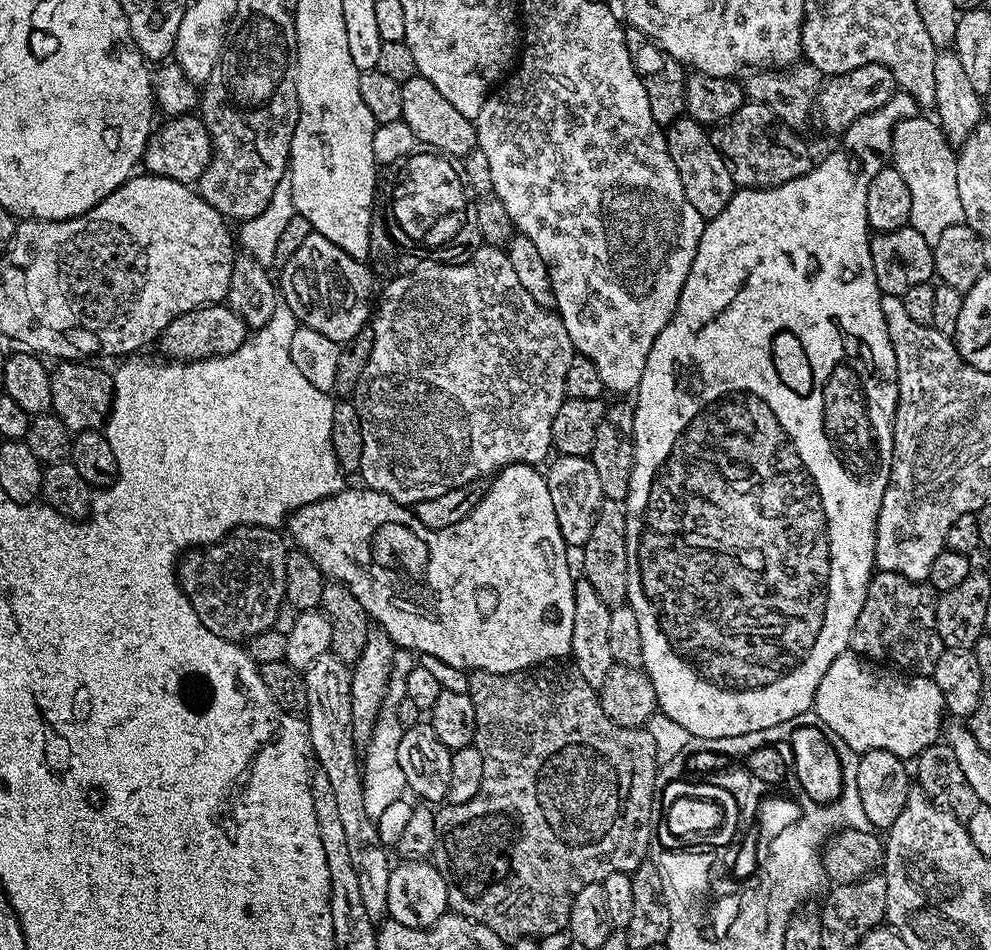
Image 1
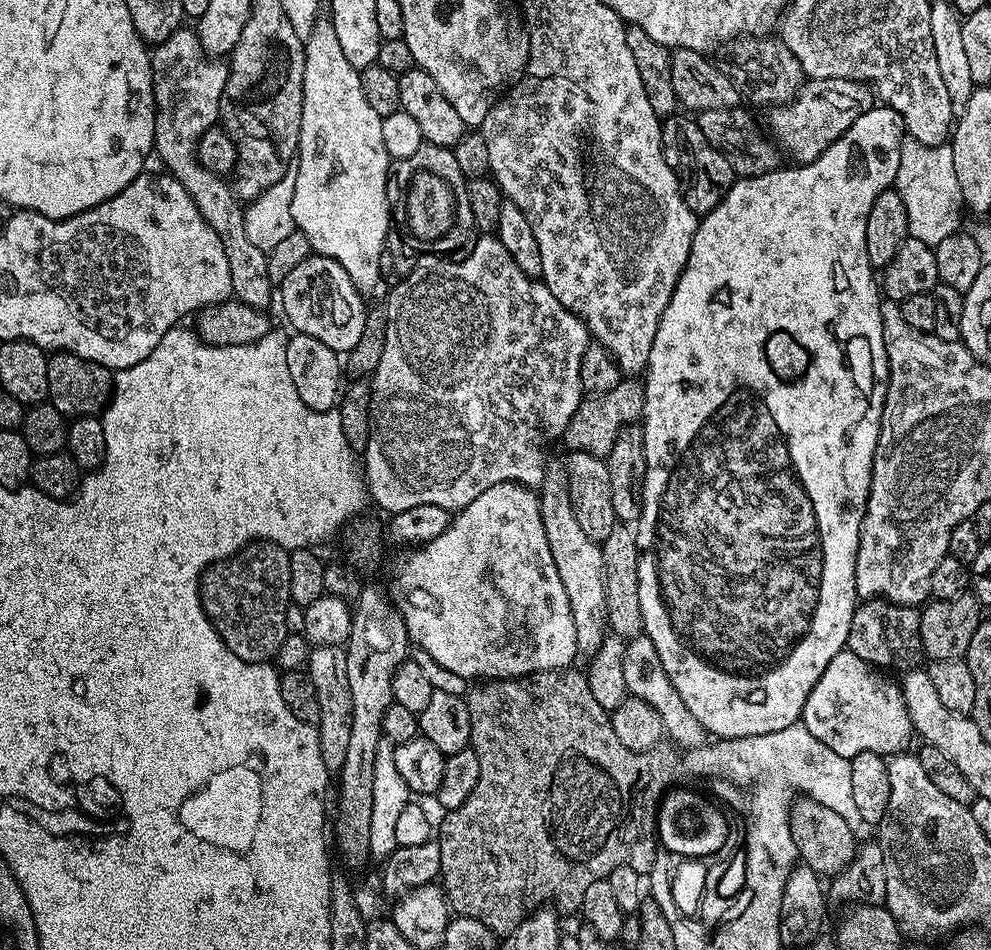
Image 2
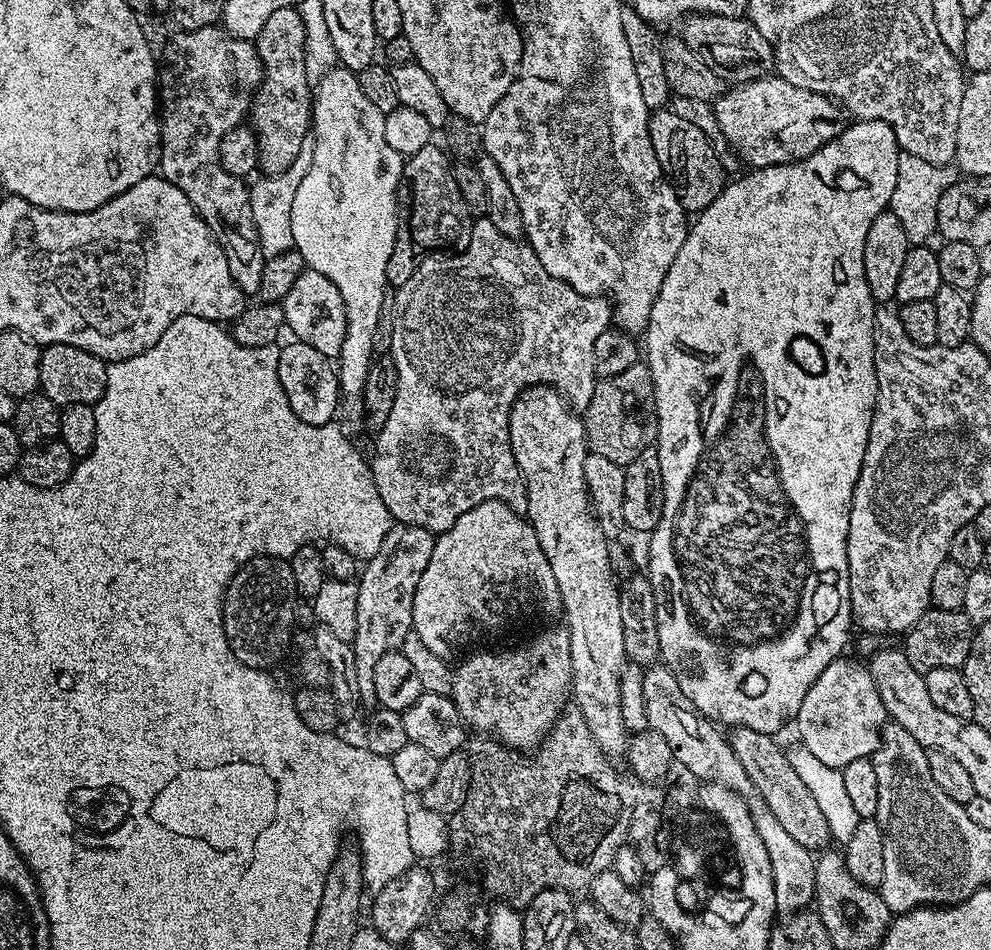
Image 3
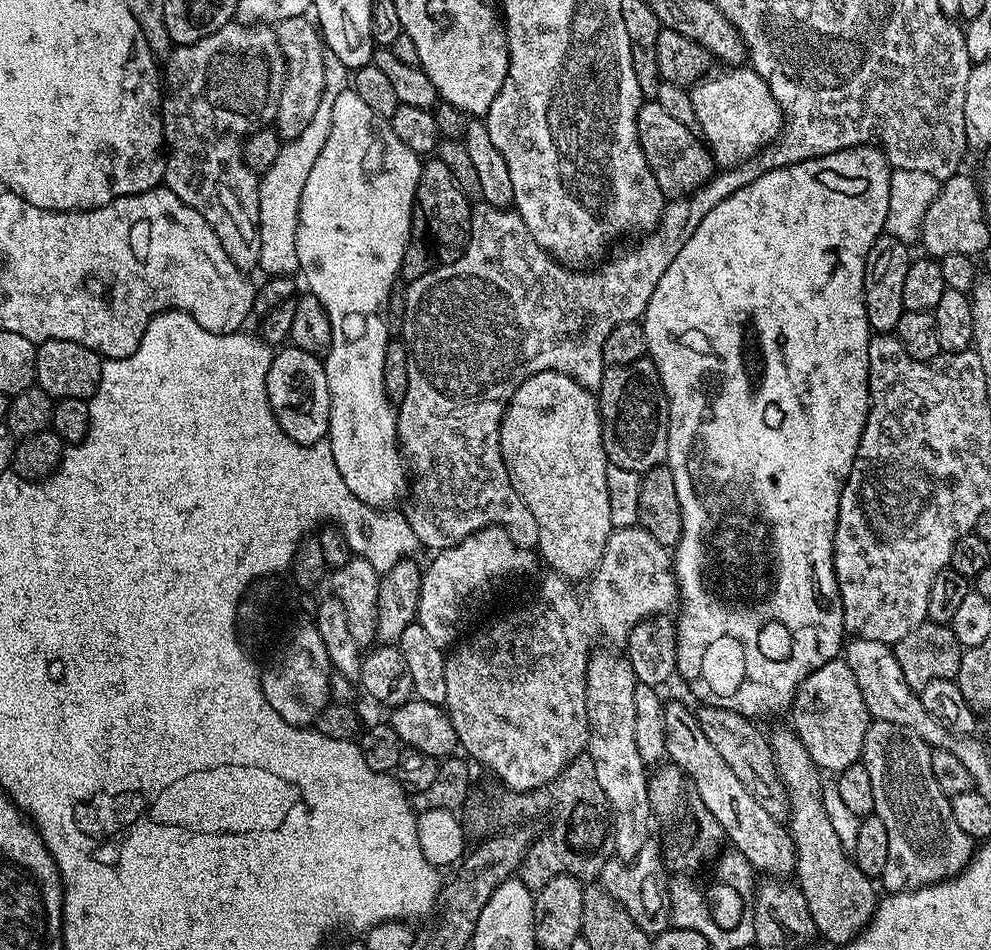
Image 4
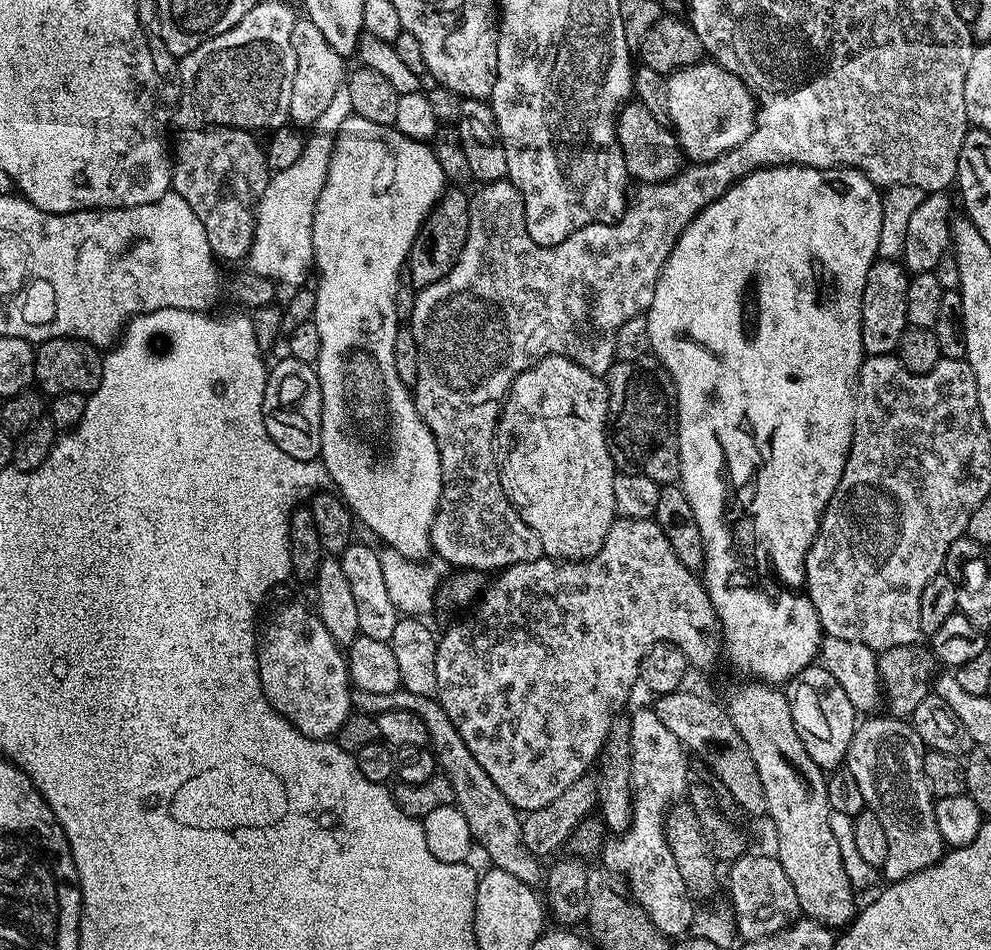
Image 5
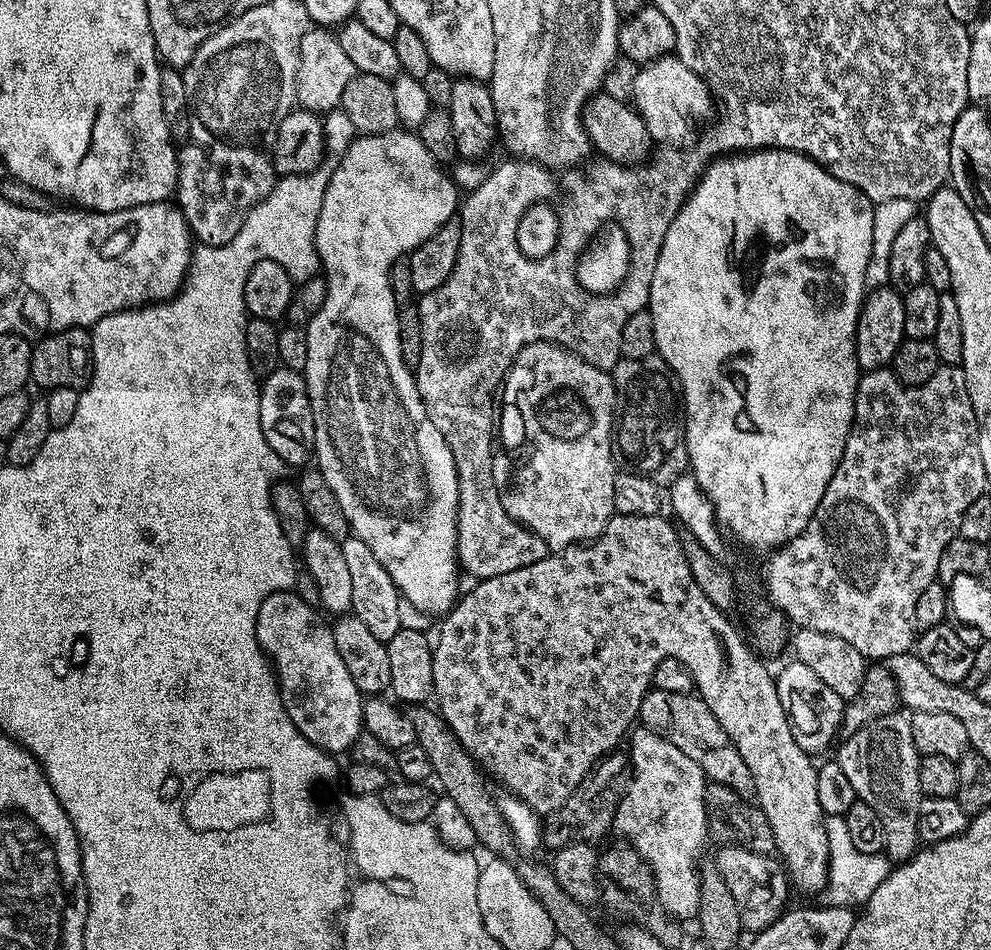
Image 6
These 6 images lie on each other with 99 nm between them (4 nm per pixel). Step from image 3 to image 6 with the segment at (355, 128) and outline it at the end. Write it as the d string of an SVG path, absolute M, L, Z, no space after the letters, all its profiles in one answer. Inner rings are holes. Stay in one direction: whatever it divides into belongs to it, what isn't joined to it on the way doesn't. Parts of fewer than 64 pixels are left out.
M397 130L366 136L357 135L356 141L348 147L342 162L334 170L330 182L326 186L326 194L322 198L322 214L316 227L316 249L320 255L322 275L328 281L326 302L322 302L322 310L314 314L314 318L306 326L308 341L306 342L306 366L304 381L308 387L310 410L314 418L314 464L326 478L330 490L334 490L334 498L338 498L338 506L342 506L342 514L346 514L351 535L366 542L370 550L374 550L374 558L386 566L390 578L400 589L401 597L409 600L418 610L429 614L447 613L456 603L456 507L458 498L458 474L454 466L454 454L450 454L450 446L446 446L446 438L438 434L438 426L430 422L426 414L426 406L418 394L416 378L411 367L403 361L402 349L399 345L399 314L398 301L392 293L392 263L407 257L426 238L430 238L439 228L453 219L458 212L458 189L451 175L422 146L417 133L412 130Z

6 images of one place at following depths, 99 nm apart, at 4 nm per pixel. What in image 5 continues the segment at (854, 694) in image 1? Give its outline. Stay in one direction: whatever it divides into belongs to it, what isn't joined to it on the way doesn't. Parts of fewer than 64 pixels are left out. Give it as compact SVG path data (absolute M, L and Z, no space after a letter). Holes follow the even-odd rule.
M823 666L803 668L788 681L786 695L798 738L802 738L802 746L806 746L806 754L814 758L819 768L835 770L841 767L848 755L852 736L856 733L858 713L854 706L850 706L846 690L834 682L834 674L830 674Z

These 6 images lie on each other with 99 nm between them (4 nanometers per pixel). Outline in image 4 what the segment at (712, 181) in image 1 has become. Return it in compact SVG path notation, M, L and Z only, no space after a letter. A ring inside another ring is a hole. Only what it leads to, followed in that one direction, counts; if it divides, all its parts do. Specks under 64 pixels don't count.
M648 98L638 110L638 142L646 162L665 198L691 196L714 175L714 161L708 145L689 125L678 122L655 98Z

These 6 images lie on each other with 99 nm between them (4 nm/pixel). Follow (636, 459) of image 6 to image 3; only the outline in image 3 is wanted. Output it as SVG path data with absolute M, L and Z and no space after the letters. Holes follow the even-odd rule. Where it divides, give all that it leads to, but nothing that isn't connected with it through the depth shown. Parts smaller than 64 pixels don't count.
M637 362L622 374L600 378L596 381L594 398L590 406L583 409L582 419L588 447L602 458L625 466L634 462L647 447L655 445L658 434L658 414L654 402L654 382L647 363Z

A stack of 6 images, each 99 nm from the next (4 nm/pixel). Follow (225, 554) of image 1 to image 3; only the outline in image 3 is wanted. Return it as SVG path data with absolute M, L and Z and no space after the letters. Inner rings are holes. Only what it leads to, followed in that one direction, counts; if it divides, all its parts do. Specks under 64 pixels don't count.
M256 556L249 564L239 568L224 593L224 633L234 658L251 668L265 670L272 670L275 664L282 663L292 640L296 603L294 574L288 560Z

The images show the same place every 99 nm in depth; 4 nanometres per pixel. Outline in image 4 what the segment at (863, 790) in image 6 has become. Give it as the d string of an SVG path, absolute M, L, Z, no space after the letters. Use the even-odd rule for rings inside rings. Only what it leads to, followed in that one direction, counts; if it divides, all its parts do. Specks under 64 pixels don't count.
M873 719L869 723L866 730L866 738L862 742L862 750L860 751L860 760L863 763L866 774L870 774L870 787L874 792L874 815L882 818L882 822L886 825L886 834L890 838L890 854L886 857L886 870L882 877L884 883L883 891L891 894L893 892L903 892L914 888L925 888L928 884L937 884L943 880L951 880L953 876L957 876L967 864L972 861L974 851L974 841L971 836L967 836L964 831L959 829L958 822L954 822L954 814L952 813L952 801L942 790L942 786L938 786L938 782L934 782L934 770L930 770L930 758L932 757L932 748L918 734L914 734L908 728L898 726L894 722L886 722L885 720Z

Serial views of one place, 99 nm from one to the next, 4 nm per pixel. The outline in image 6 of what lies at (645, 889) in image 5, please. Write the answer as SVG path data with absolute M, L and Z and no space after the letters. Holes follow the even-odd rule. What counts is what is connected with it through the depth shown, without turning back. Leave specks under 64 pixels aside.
M636 726L631 729L632 748L630 747L630 779L627 781L624 795L618 802L612 827L617 837L623 838L636 849L648 866L651 883L654 885L654 900L669 917L685 922L700 915L700 873L698 861L704 840L709 839L708 815L704 805L704 785L706 777L702 766L694 758L682 754L674 742L665 736L654 734L650 729Z

